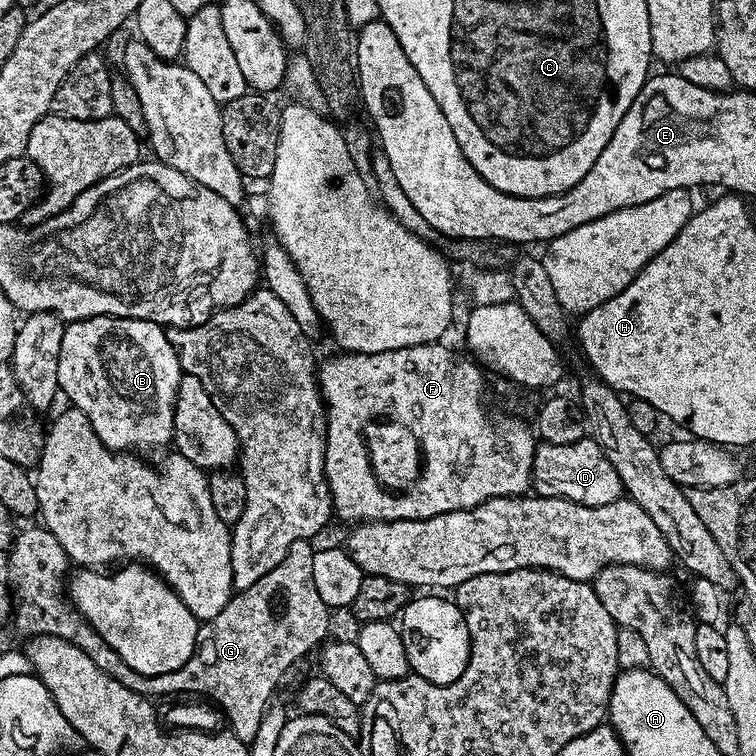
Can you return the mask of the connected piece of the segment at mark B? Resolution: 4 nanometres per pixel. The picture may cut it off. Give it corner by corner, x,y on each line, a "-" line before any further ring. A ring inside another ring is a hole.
95,316
89,320
74,320
65,327
62,334
62,350
58,354
58,382
60,391
66,397
69,396
71,407
82,410
86,418
90,418
90,424
94,426
94,432
98,434
100,441
107,448
121,454
145,454
151,448
164,448
168,443
173,443
176,427
174,426
174,410
176,409
176,399
180,389
180,377
182,369
180,359
174,350
169,333
163,327
149,320
135,320
125,316

